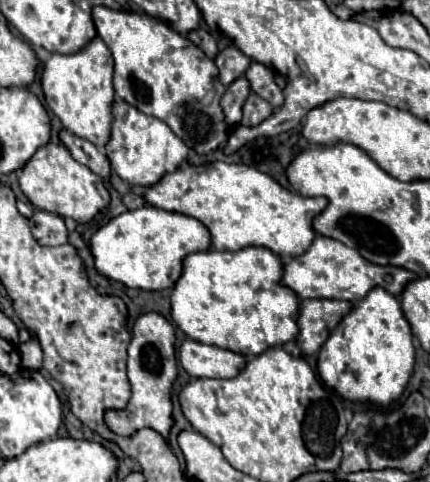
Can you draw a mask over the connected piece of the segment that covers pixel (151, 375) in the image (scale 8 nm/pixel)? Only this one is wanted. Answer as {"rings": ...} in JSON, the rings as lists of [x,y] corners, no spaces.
{"rings":[[[147,312],[139,316],[133,324],[133,340],[129,344],[129,360],[127,360],[127,376],[131,380],[131,398],[127,408],[123,410],[105,410],[105,424],[111,432],[119,436],[131,436],[141,428],[157,430],[165,440],[173,428],[173,402],[171,402],[171,386],[177,378],[177,360],[175,360],[175,332],[171,322],[157,314]]]}

